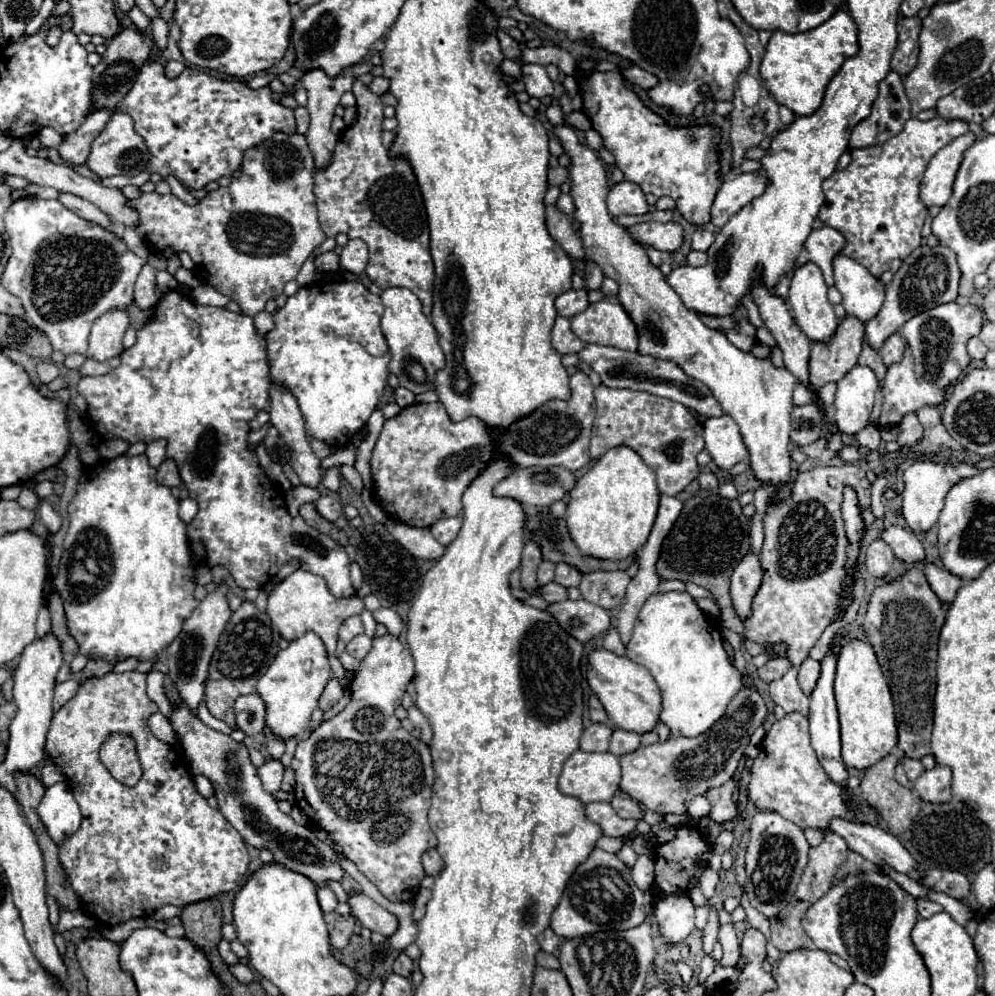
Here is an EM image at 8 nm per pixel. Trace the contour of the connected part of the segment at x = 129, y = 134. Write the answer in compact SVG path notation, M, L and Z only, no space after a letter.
M114 111L110 115L110 121L106 123L104 131L92 141L92 151L90 151L86 165L102 177L112 177L112 175L134 177L146 169L148 161L150 161L150 151L144 143L144 139L134 131L134 121L130 119L130 115Z

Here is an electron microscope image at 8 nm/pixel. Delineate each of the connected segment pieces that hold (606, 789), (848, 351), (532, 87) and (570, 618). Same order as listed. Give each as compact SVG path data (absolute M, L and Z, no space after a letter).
M576 751L564 763L558 789L564 795L580 799L584 805L592 801L610 801L620 783L620 761L612 753Z
M846 317L838 325L836 335L828 343L812 343L808 359L808 383L818 391L826 383L842 379L856 363L864 343L864 323L856 317Z
M522 63L522 81L526 85L526 93L530 97L548 97L554 93L554 85L550 77L546 75L546 69L542 65L532 65L532 63Z
M566 599L560 603L552 603L546 607L546 611L554 615L554 619L558 619L558 625L580 643L586 643L610 629L608 611L584 599L580 601Z

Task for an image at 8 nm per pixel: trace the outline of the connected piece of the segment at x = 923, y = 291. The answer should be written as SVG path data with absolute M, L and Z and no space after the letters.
M920 245L914 249L900 265L900 269L894 273L892 283L886 287L886 301L880 313L866 323L866 341L872 349L880 349L882 343L896 333L910 317L928 311L936 305L950 303L958 295L958 279L960 279L960 269L956 265L956 255L944 247L928 247Z

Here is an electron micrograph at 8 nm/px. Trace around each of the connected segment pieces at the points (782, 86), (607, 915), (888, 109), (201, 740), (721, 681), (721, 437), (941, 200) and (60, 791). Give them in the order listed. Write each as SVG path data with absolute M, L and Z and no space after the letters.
M838 9L826 23L804 31L804 33L784 33L784 31L774 31L766 55L762 57L760 63L760 75L776 103L792 109L796 115L812 115L822 99L826 85L830 79L838 73L842 67L844 59L854 57L858 53L858 29L854 19Z
M594 849L590 857L572 873L560 905L552 913L550 927L556 935L566 939L588 935L594 931L638 927L646 919L646 915L652 913L654 901L656 895L642 893L632 881L630 869L614 853Z
M890 71L878 83L878 97L872 103L872 113L852 129L850 147L882 145L890 137L898 135L910 117L912 109L904 93L902 77L896 71Z
M186 705L172 711L170 723L180 737L190 773L202 773L214 785L214 797L218 799L218 811L232 823L232 827L242 835L242 839L256 849L270 849L274 861L290 871L302 873L316 885L326 887L326 881L340 881L344 871L336 861L336 853L322 843L312 829L298 825L290 815L282 813L274 797L264 791L258 769L252 765L248 749L244 743L234 741L230 735L206 727L198 717L190 713Z
M658 593L640 609L626 657L644 665L654 677L662 695L658 721L670 729L670 737L702 735L724 715L732 697L742 689L744 677L732 665L722 643L714 621L696 607L688 593Z
M730 415L712 417L704 421L706 451L718 469L732 469L736 463L748 459L748 449L742 443L742 433Z
M966 133L946 147L942 147L932 161L926 167L922 185L920 185L920 199L926 207L932 205L946 205L946 199L950 199L950 191L954 185L954 175L958 171L958 163L962 163L962 153L970 143L976 141L974 133Z
M54 783L46 787L46 793L38 805L38 815L56 843L76 833L82 821L78 803L66 783Z

